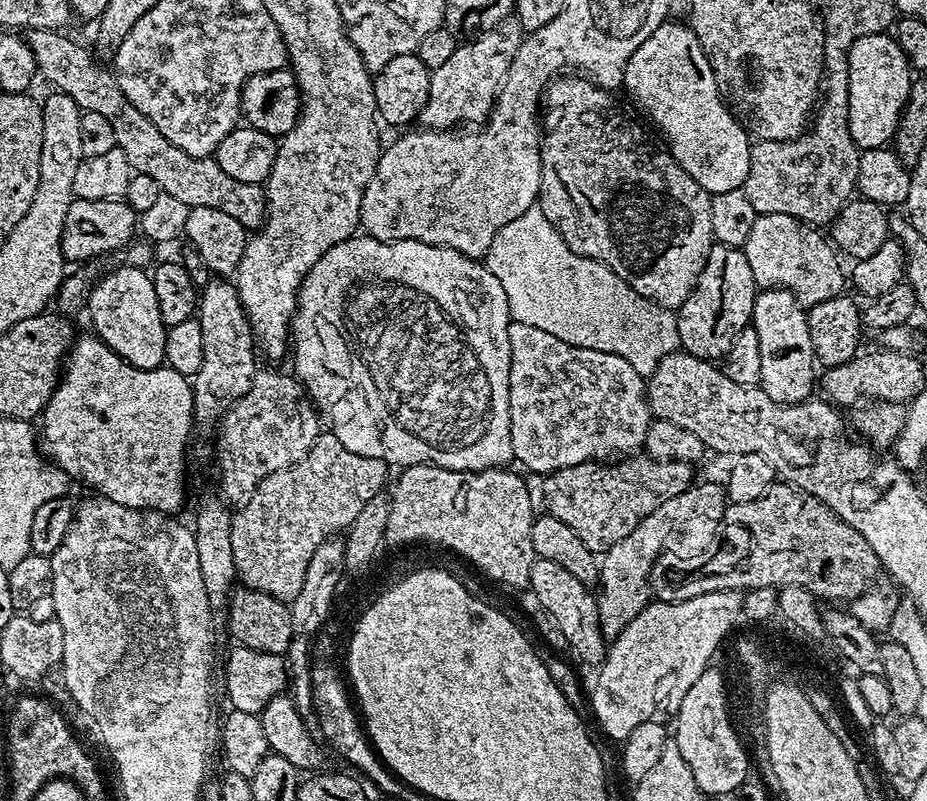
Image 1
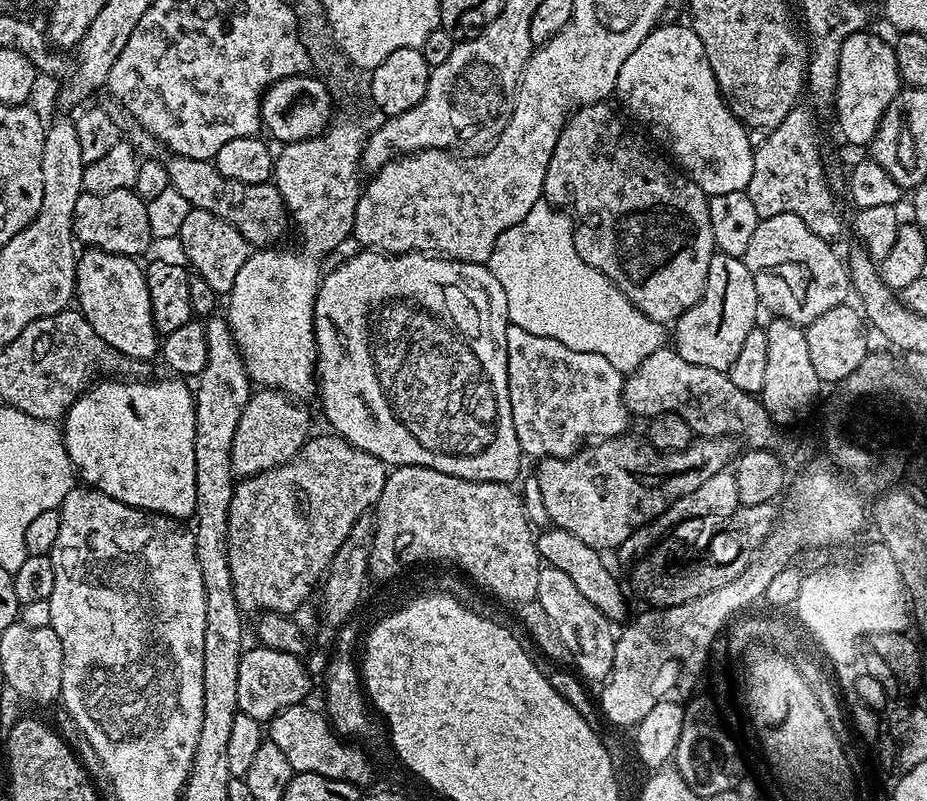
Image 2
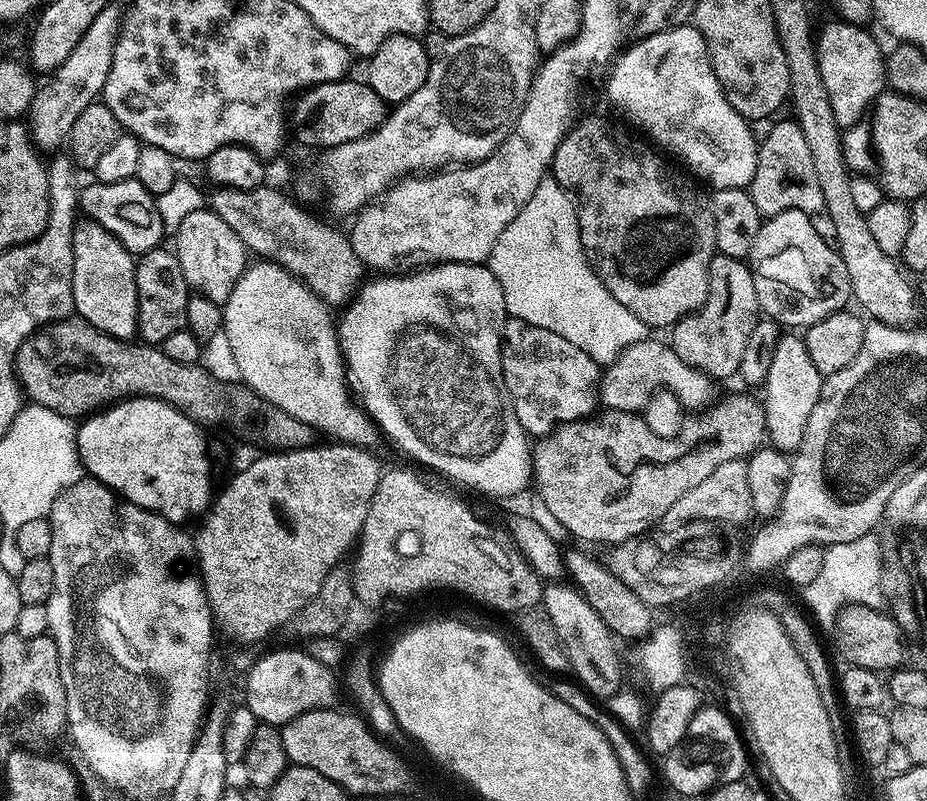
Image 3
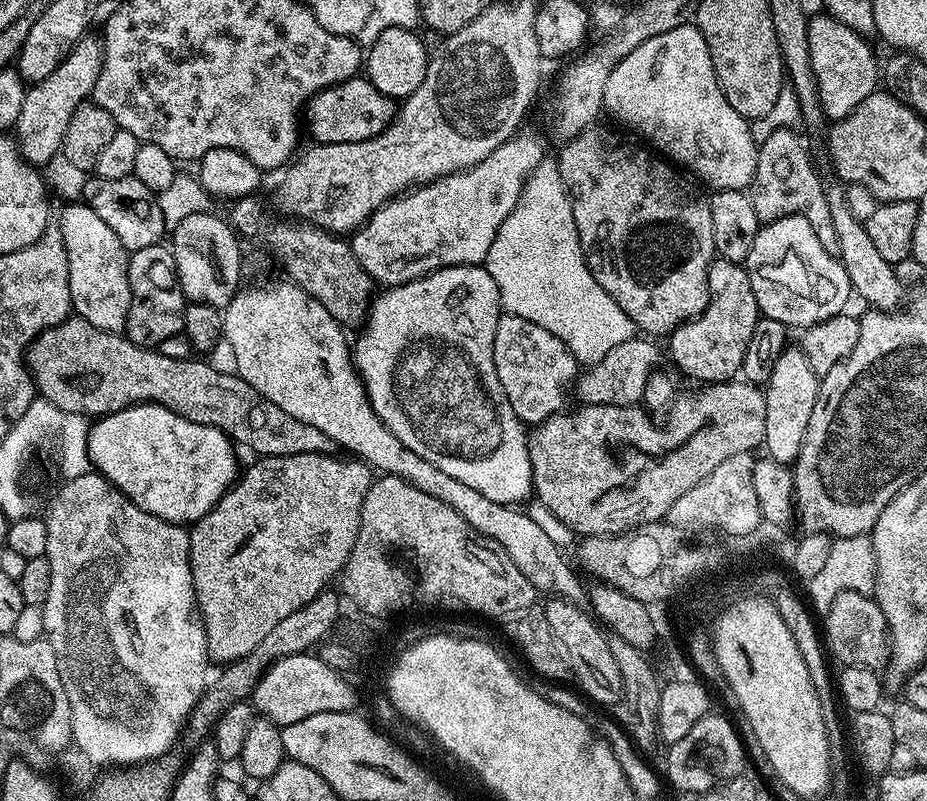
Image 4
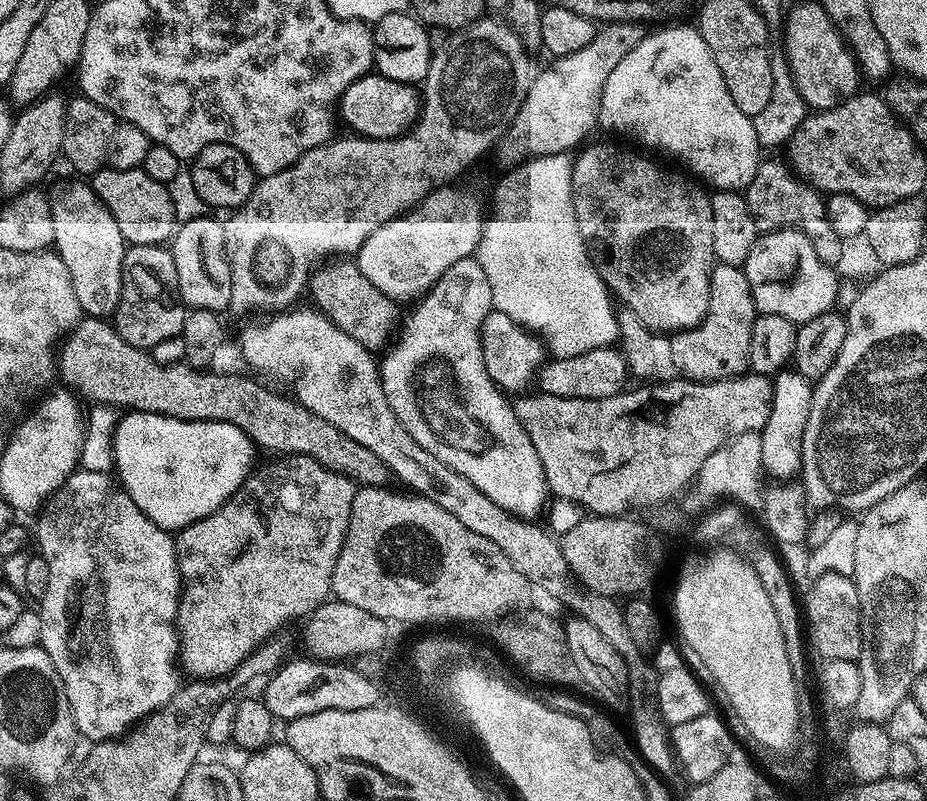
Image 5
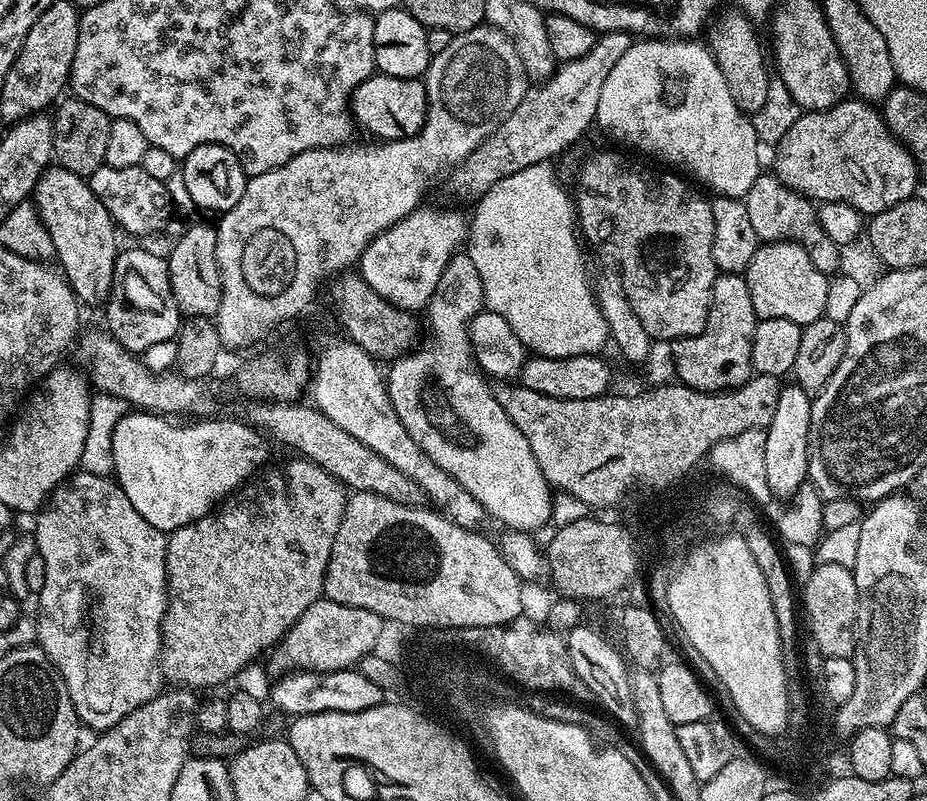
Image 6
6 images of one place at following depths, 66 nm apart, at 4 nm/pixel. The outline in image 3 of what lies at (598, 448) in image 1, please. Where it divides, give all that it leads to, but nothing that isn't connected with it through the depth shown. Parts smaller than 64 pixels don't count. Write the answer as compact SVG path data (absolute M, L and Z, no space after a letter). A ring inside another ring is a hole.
M505 319L500 345L504 385L512 399L514 414L532 438L547 438L561 425L584 422L601 399L602 368L586 350L566 342L562 334Z

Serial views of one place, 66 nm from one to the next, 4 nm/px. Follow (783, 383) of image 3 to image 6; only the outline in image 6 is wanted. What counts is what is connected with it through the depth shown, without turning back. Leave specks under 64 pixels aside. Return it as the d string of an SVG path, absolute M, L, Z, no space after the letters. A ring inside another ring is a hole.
M795 382L785 383L778 394L774 418L766 429L766 482L773 497L792 498L808 480L808 435L813 397Z

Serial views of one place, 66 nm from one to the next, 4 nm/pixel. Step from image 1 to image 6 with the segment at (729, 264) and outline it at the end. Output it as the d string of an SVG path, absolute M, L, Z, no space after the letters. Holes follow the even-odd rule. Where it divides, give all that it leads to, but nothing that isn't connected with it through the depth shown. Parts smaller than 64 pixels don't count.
M734 272L717 275L706 326L697 336L683 336L671 345L670 359L676 366L679 383L698 392L723 392L752 379L752 343L757 319L747 279Z

